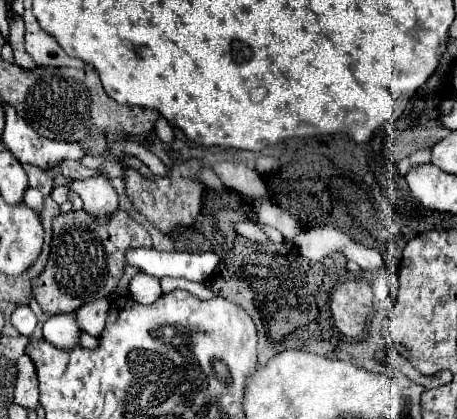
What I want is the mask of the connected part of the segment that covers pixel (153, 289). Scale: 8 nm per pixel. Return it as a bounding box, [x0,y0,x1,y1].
[129,273,162,305]

